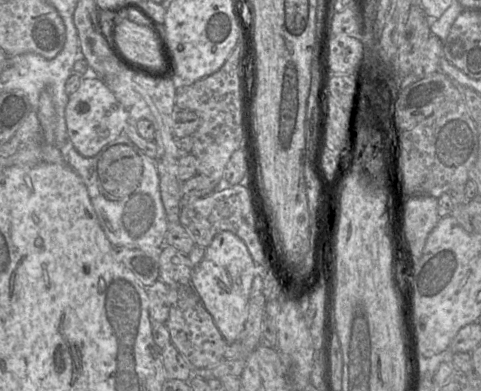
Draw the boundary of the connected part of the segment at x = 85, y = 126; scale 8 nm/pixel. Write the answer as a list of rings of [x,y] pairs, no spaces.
[[[82,78],[78,88],[68,96],[65,109],[67,132],[72,146],[84,157],[96,156],[121,134],[130,120],[128,112],[101,78]]]

